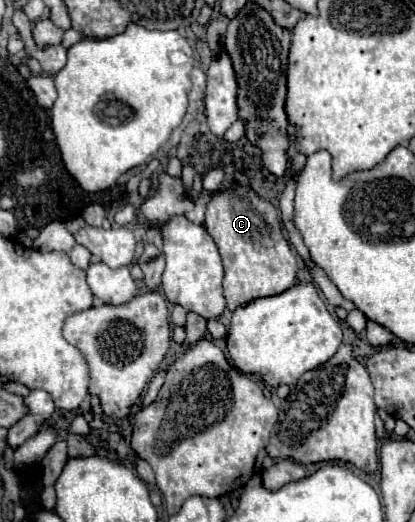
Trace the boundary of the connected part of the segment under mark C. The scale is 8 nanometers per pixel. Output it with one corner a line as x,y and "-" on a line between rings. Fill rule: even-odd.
232,181
228,187
216,191
208,201
206,209
206,229
214,237
214,243
220,249
222,263
224,263
224,297
228,301
228,309
234,311
238,305
244,305
258,297
270,297
286,291
298,279
298,259
294,257
288,241
282,235
282,227
278,221
276,207
258,197
250,185
242,185

